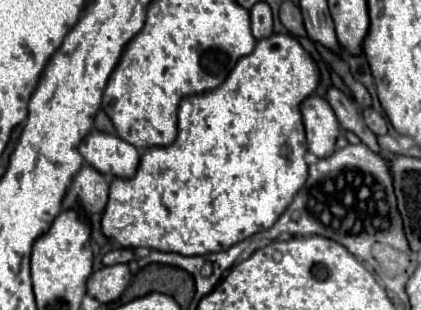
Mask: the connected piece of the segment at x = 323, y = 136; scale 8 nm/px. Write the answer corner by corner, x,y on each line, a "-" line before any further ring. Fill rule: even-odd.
310,96
302,102
302,116
308,150
318,158
330,156
340,134
340,124
334,116
332,106
320,96

